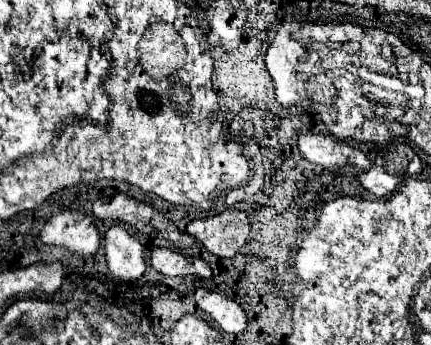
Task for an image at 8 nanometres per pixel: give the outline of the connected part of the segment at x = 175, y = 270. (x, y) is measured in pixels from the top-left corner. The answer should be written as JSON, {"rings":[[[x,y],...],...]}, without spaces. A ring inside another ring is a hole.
{"rings":[[[156,248],[150,256],[150,266],[164,276],[186,276],[186,274],[200,274],[204,278],[212,276],[206,262],[198,258],[192,258],[190,262],[190,258],[186,258],[184,254],[168,250],[168,248]]]}

